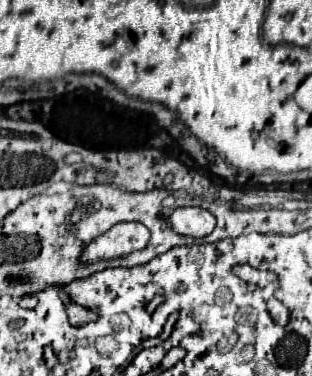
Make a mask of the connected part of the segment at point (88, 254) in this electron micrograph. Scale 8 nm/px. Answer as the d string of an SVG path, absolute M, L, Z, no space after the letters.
M122 222L98 236L94 242L90 242L82 254L84 262L94 262L100 258L116 258L126 256L134 250L146 248L150 238L150 232L140 222Z

